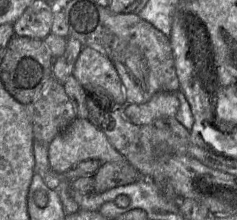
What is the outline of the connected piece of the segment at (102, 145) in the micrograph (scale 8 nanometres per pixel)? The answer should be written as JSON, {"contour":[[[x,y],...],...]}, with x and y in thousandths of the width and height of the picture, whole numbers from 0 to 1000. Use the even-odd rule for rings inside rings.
{"contour":[[[316,536],[283,582],[241,614],[198,673],[203,732],[215,773],[266,791],[333,736],[359,727],[409,727],[422,741],[489,741],[549,750],[527,714],[511,705],[456,641],[435,600],[414,591],[367,541]]]}

